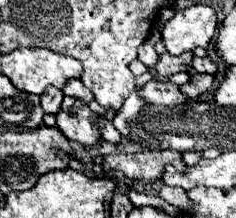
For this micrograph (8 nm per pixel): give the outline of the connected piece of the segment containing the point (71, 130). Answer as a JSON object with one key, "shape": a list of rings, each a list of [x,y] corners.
{"shape":[[[64,97],[62,109],[56,115],[56,127],[66,135],[66,139],[84,147],[92,147],[100,139],[96,115],[88,109],[88,105],[74,97]]]}

